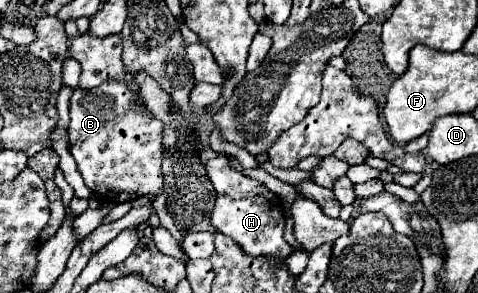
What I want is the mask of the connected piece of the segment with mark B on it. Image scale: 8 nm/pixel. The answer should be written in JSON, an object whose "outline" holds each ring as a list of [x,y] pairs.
{"outline":[[[104,81],[100,87],[94,87],[94,89],[80,89],[76,87],[74,89],[74,95],[70,97],[70,127],[68,127],[68,139],[70,139],[70,153],[74,155],[76,159],[76,165],[78,165],[78,171],[80,175],[84,177],[84,185],[96,195],[100,197],[102,201],[112,201],[112,199],[138,199],[142,195],[158,195],[162,191],[162,179],[160,179],[160,163],[162,163],[162,129],[164,129],[164,123],[162,121],[156,121],[148,111],[142,111],[140,103],[136,103],[136,95],[134,95],[134,89],[130,89],[128,81]]]}

